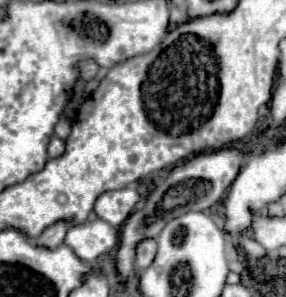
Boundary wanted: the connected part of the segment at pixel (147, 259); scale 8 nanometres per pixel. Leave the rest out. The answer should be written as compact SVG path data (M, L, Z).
M143 240L143 242L137 246L137 258L135 258L137 268L139 268L139 270L145 270L145 268L153 262L155 252L157 252L155 240Z

